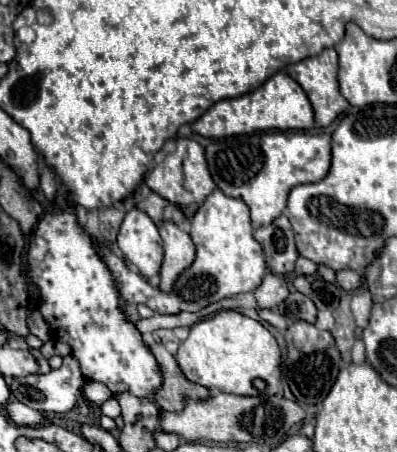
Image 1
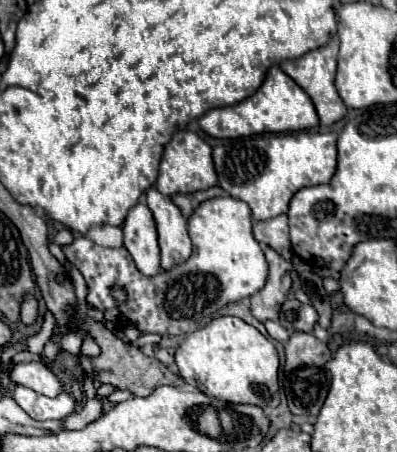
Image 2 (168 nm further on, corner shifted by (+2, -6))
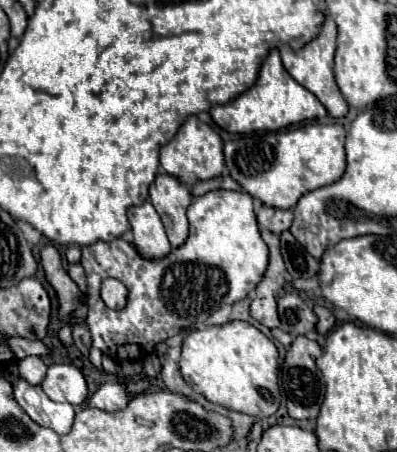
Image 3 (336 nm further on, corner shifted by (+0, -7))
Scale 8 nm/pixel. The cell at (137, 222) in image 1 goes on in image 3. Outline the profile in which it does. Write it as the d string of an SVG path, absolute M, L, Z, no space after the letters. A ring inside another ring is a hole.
M150 201L138 207L130 207L128 219L132 225L132 233L134 233L132 243L144 259L164 259L164 255L172 251L168 237L164 233L162 221Z

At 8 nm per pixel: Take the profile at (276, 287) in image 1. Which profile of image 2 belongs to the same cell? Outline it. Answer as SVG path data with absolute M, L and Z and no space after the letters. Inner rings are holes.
M262 246L262 250L270 264L270 272L268 272L266 286L256 294L252 294L250 302L252 302L252 314L260 322L266 322L266 320L278 320L280 306L286 300L292 280L290 280L290 262L284 260L270 246Z

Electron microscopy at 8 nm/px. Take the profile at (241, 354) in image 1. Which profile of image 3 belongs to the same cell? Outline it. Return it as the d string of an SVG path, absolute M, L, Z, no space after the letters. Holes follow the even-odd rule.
M228 321L192 331L182 343L180 371L196 393L232 411L264 419L280 407L278 349L262 331L246 321Z

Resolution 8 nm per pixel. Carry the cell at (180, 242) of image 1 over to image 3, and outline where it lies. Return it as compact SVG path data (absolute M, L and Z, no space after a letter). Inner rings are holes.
M160 173L156 181L150 185L150 201L164 223L172 249L184 245L188 239L186 209L192 203L190 189L176 177Z

